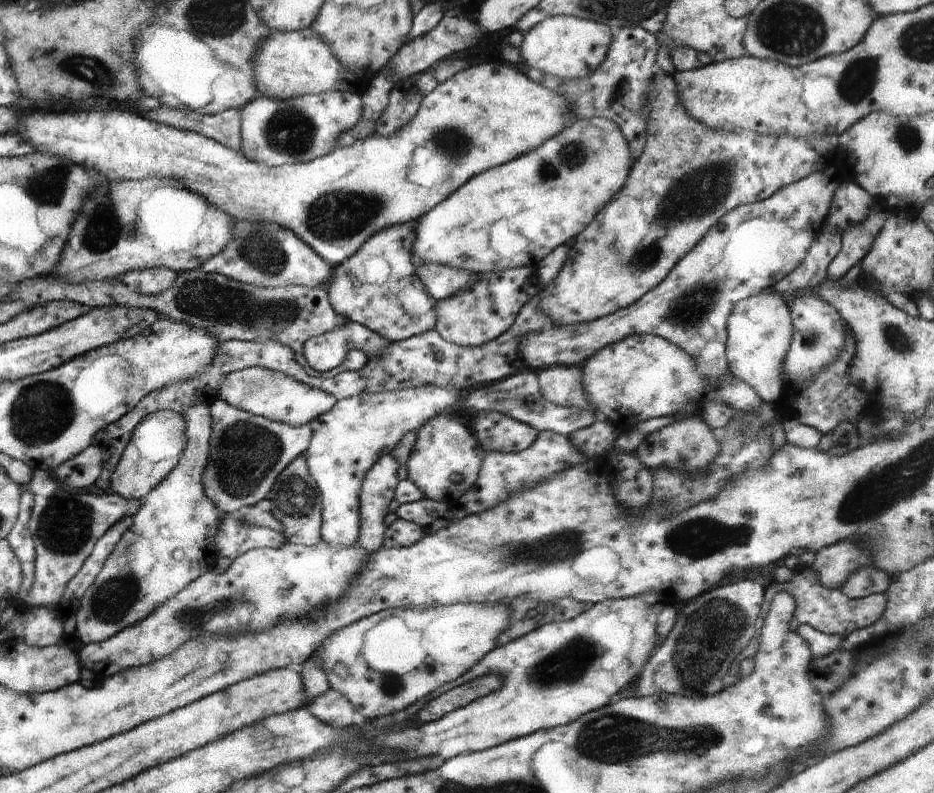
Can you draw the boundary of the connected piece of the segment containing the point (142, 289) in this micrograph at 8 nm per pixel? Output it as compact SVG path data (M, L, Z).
M154 267L151 269L135 270L133 273L125 274L119 280L128 289L136 290L143 295L159 295L172 286L178 276L176 271L166 267Z

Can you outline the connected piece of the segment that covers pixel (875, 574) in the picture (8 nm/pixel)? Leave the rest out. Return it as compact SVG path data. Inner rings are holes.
M870 565L857 570L840 588L851 599L861 599L874 593L885 593L891 580L883 570Z

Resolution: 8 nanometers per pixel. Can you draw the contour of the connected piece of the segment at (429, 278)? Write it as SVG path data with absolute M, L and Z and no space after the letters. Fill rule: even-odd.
M438 263L416 265L418 278L435 301L447 299L457 290L470 286L480 275Z

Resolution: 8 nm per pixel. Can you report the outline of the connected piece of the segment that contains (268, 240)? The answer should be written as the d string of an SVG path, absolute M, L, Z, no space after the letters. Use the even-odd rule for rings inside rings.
M233 220L233 237L217 255L202 264L204 273L218 273L229 279L259 287L302 285L327 290L333 278L332 266L322 260L297 234L280 225Z

